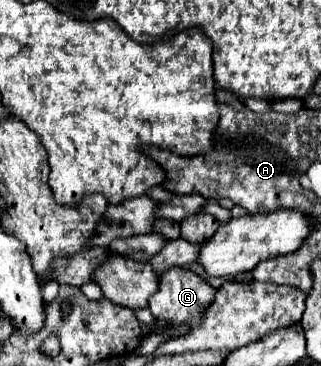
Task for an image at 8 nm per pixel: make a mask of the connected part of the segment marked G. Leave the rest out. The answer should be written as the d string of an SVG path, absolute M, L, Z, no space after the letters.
M170 267L170 271L164 271L158 275L160 277L160 289L156 295L150 297L150 311L156 319L164 319L170 325L188 325L198 327L206 315L206 309L212 305L214 295L216 295L216 287L212 287L206 279L202 279L200 275L196 275L190 269L182 269L182 267Z

